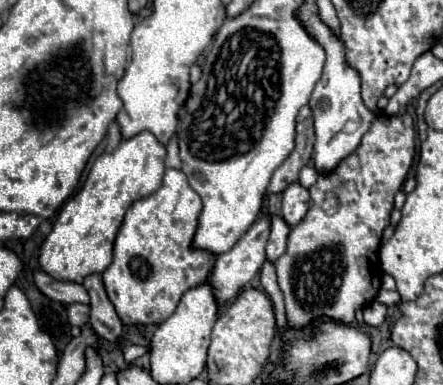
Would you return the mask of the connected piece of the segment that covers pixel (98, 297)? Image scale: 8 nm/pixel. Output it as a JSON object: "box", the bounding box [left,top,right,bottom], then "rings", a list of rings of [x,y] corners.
{"box":[83,274,123,342],"rings":[[[101,274],[87,276],[83,286],[91,298],[91,320],[89,320],[91,328],[97,332],[99,338],[107,338],[109,342],[117,342],[121,338],[123,324],[121,324],[111,300],[105,294]]]}

